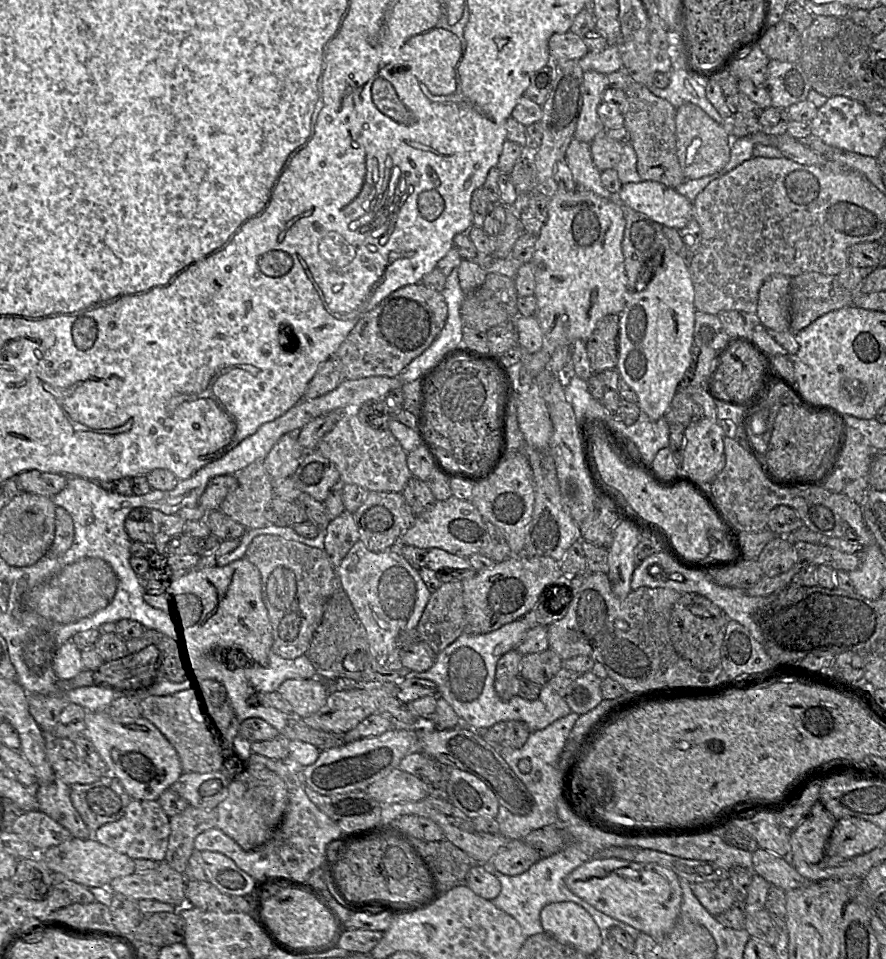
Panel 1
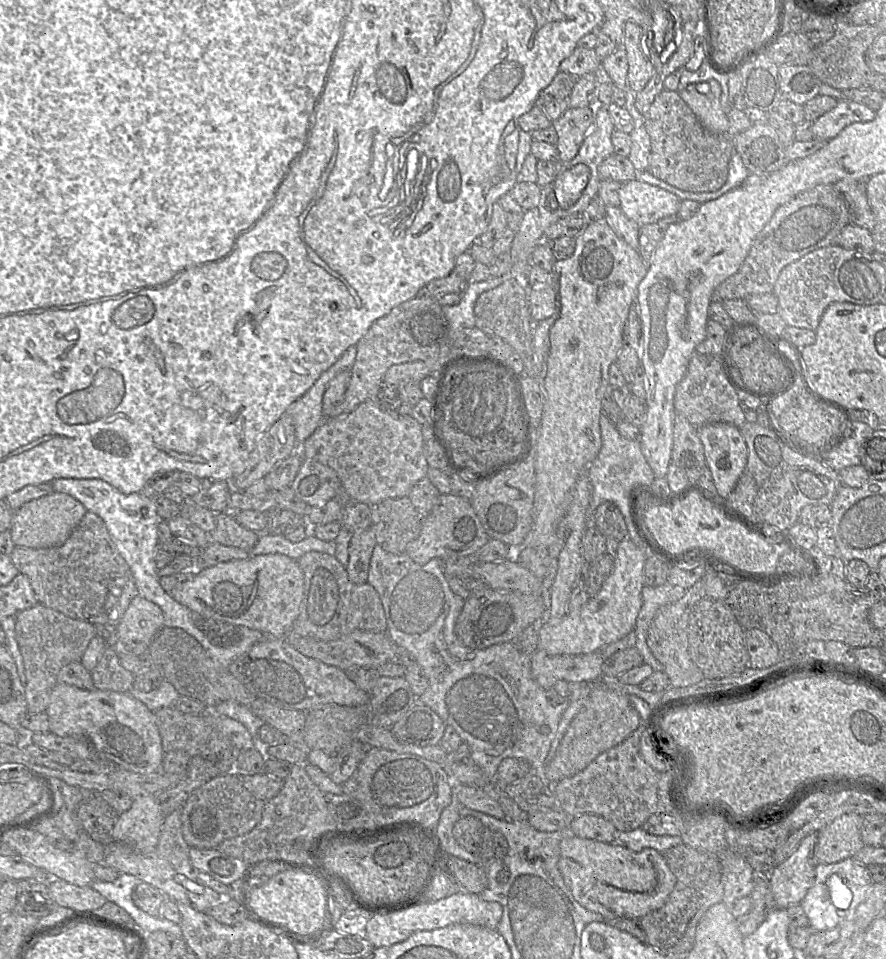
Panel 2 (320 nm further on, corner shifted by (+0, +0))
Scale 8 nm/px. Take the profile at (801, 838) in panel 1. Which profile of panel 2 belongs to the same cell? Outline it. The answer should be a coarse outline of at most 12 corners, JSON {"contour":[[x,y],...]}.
{"contour":[[817,833],[769,875],[776,908],[799,903],[815,878]]}

